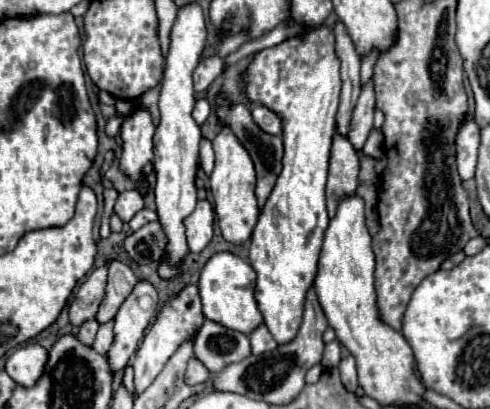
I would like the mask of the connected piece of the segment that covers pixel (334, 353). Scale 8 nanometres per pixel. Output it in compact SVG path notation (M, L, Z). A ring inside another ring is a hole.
M334 340L332 344L326 344L322 364L324 364L326 368L330 368L330 366L338 366L338 362L340 362L340 342Z

